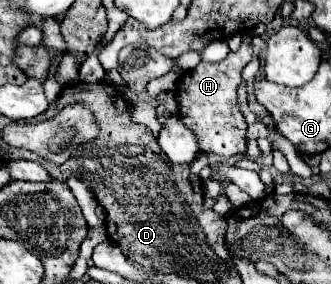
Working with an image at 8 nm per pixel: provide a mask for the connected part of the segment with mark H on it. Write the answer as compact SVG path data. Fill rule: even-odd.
M244 51L228 53L228 57L224 61L218 61L218 63L198 63L192 71L186 71L178 79L176 91L178 91L178 97L180 97L182 121L184 121L184 125L188 129L192 129L196 133L200 151L204 151L204 153L214 153L218 157L226 157L228 159L228 157L234 157L234 155L240 155L240 153L246 151L246 121L244 121L244 115L238 109L236 89L238 89L238 85L242 81L240 73L246 67L248 59L250 59L248 53L244 53Z

